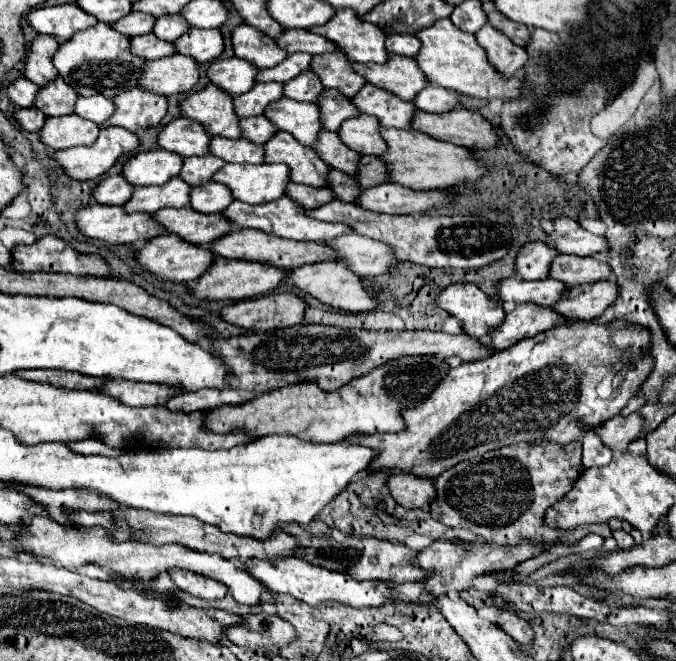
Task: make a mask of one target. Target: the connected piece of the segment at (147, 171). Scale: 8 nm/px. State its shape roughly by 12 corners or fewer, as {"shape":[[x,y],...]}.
{"shape":[[163,148],[137,152],[123,168],[135,186],[179,176],[183,156]]}

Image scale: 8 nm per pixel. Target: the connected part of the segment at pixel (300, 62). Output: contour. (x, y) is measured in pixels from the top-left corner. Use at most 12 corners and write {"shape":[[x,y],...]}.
{"shape":[[291,54],[261,70],[257,82],[285,82],[309,70],[311,54]]}

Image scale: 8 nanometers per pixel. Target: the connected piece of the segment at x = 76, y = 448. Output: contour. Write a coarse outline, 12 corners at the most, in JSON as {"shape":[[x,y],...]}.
{"shape":[[93,439],[71,442],[73,452],[115,457],[123,448],[109,448]]}

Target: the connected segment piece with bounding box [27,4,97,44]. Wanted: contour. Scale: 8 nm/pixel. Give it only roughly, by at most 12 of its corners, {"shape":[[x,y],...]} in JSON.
{"shape":[[77,4],[39,8],[27,20],[61,44],[97,24]]}

